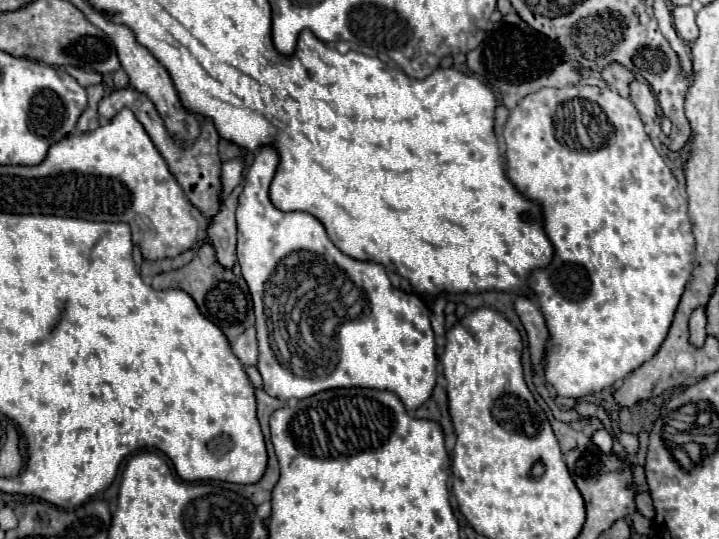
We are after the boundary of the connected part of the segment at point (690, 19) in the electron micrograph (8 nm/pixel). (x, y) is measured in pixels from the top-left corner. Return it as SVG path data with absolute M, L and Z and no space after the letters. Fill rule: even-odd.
M676 6L672 16L674 16L674 28L676 28L678 36L684 38L686 42L696 40L698 26L696 26L696 20L694 20L696 18L694 10L690 6Z

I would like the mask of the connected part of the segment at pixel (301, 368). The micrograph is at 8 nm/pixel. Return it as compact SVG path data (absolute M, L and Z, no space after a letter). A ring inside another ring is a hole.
M266 144L260 146L250 170L244 176L244 190L240 194L238 210L236 210L236 220L238 220L238 264L242 266L242 276L250 288L252 300L254 300L254 312L256 312L256 330L258 330L258 346L260 346L260 360L258 360L258 370L264 380L264 390L278 398L278 400L290 400L290 398L308 398L314 396L316 392L324 392L328 388L374 388L374 390L388 390L394 392L406 406L408 412L414 412L418 406L422 406L430 396L436 386L436 344L434 344L434 332L430 326L428 318L428 308L416 294L406 294L398 288L394 288L388 282L388 274L384 266L376 262L360 262L354 260L346 254L342 254L332 240L328 238L324 226L310 214L306 212L282 212L278 210L270 198L268 198L268 188L270 182L276 174L278 168L278 152L274 146ZM290 256L290 262L282 262L282 258Z

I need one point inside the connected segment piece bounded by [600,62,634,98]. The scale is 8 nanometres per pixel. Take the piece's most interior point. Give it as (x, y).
(616, 75)

